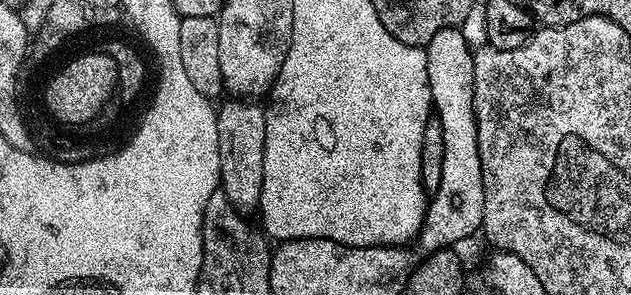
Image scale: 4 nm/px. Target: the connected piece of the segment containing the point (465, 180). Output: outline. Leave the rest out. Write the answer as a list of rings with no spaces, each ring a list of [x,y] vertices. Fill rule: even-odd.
[[[457,26],[450,28],[442,28],[434,35],[432,39],[424,47],[427,55],[427,82],[430,83],[430,93],[432,99],[432,106],[434,115],[439,119],[439,125],[442,127],[442,183],[440,189],[431,194],[430,200],[427,202],[424,210],[424,224],[420,227],[418,234],[419,244],[425,245],[425,250],[432,251],[437,247],[456,247],[459,241],[464,241],[467,237],[472,237],[475,233],[481,232],[484,224],[484,188],[482,187],[482,159],[478,155],[478,129],[477,129],[477,117],[474,111],[474,63],[473,63],[473,50],[468,46],[464,35],[462,35],[460,29]]]

